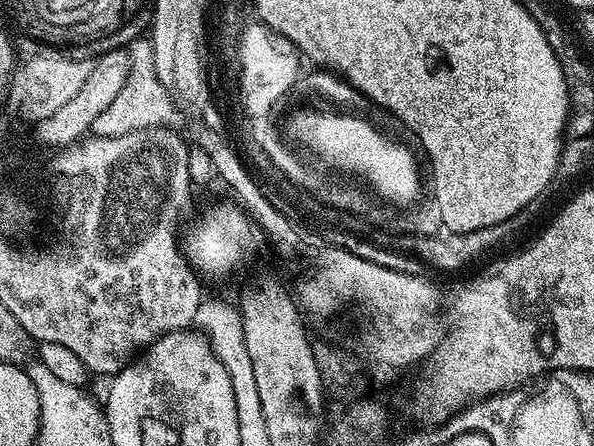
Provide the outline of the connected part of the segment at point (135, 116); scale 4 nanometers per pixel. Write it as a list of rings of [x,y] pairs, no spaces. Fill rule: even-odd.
[[[142,36],[135,40],[131,46],[128,46],[130,55],[130,75],[124,84],[122,91],[116,95],[116,100],[92,120],[90,134],[99,138],[111,138],[120,136],[125,130],[149,130],[151,128],[166,128],[171,125],[170,117],[174,114],[175,103],[172,101],[170,94],[158,82],[154,75],[154,45],[150,42],[149,37]],[[126,110],[126,118],[122,113]]]

